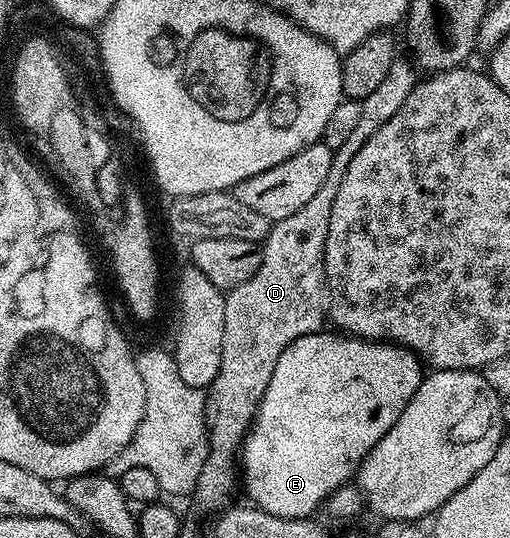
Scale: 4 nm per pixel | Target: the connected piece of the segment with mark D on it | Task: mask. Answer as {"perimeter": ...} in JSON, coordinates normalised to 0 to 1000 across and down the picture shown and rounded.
{"perimeter":[[[778,110],[773,117],[765,117],[765,134],[749,145],[749,154],[741,154],[739,165],[727,177],[718,177],[718,184],[706,190],[710,208],[706,208],[702,229],[694,236],[692,247],[678,258],[678,266],[671,266],[671,273],[663,273],[653,283],[647,320],[639,323],[639,340],[631,340],[629,351],[616,361],[616,370],[604,372],[586,392],[576,392],[576,400],[561,400],[561,407],[539,413],[527,424],[525,441],[514,452],[514,489],[506,496],[506,504],[498,504],[498,511],[490,511],[490,519],[482,519],[482,526],[461,530],[457,537],[445,539],[439,554],[443,615],[435,615],[435,682],[427,682],[427,697],[420,697],[414,716],[404,725],[404,751],[400,755],[400,771],[408,784],[408,833],[412,840],[404,861],[396,868],[396,883],[388,883],[388,898],[384,900],[380,918],[380,929],[400,946],[424,946],[422,950],[431,950],[457,937],[455,914],[467,909],[467,887],[459,877],[467,864],[467,844],[478,825],[478,814],[486,810],[486,801],[502,779],[502,768],[514,749],[514,734],[522,734],[522,719],[529,719],[529,701],[537,697],[537,680],[545,675],[545,660],[553,660],[553,652],[561,652],[561,645],[569,645],[569,638],[576,638],[610,619],[625,619],[637,610],[639,532],[635,526],[635,461],[639,459],[639,429],[647,422],[647,385],[655,385],[655,362],[663,362],[663,346],[671,342],[671,325],[678,325],[678,310],[686,310],[686,296],[694,296],[694,288],[702,288],[702,281],[710,281],[710,266],[718,266],[718,258],[725,258],[725,251],[733,251],[733,243],[741,243],[741,236],[749,236],[749,229],[757,229],[757,221],[771,217],[780,208],[780,199],[788,199],[788,191],[796,191],[796,177],[804,177],[804,169],[814,162],[818,149],[820,128],[806,112],[794,110],[792,113],[792,110]]]}

